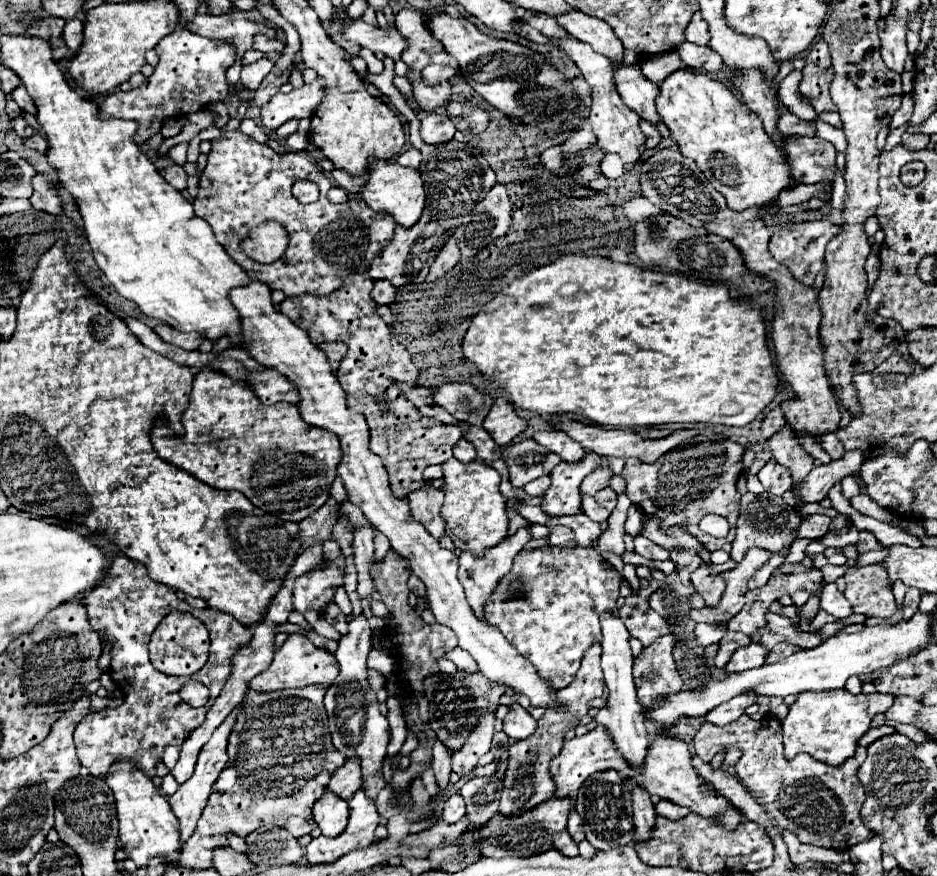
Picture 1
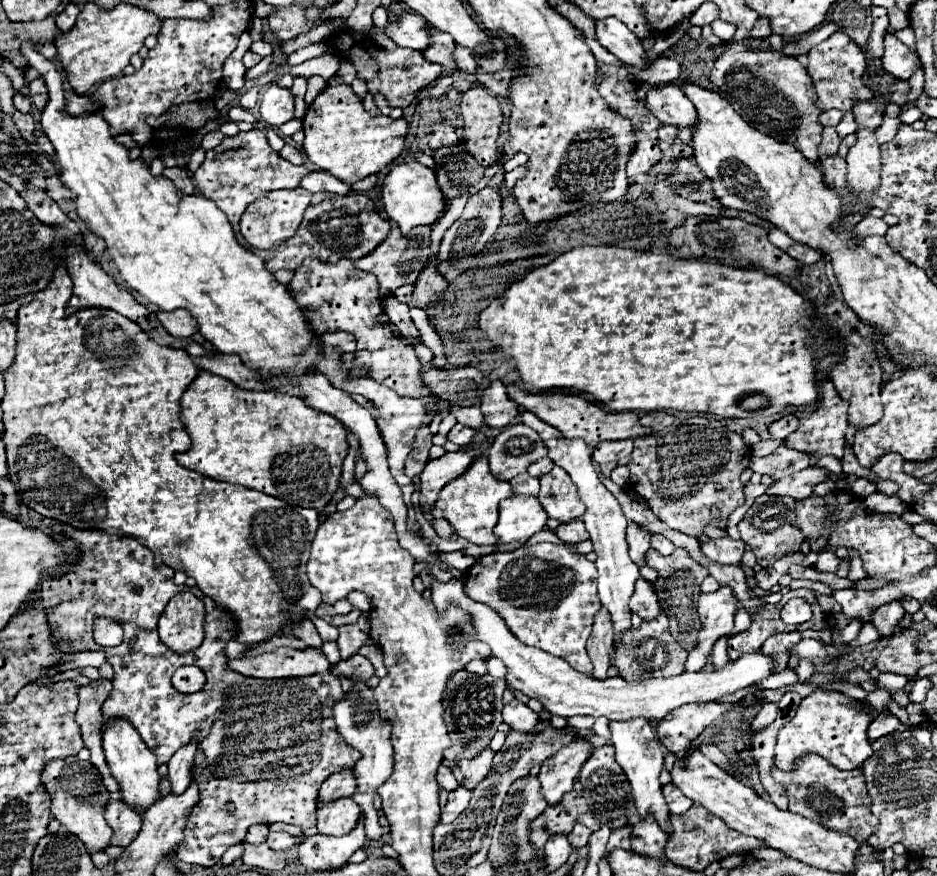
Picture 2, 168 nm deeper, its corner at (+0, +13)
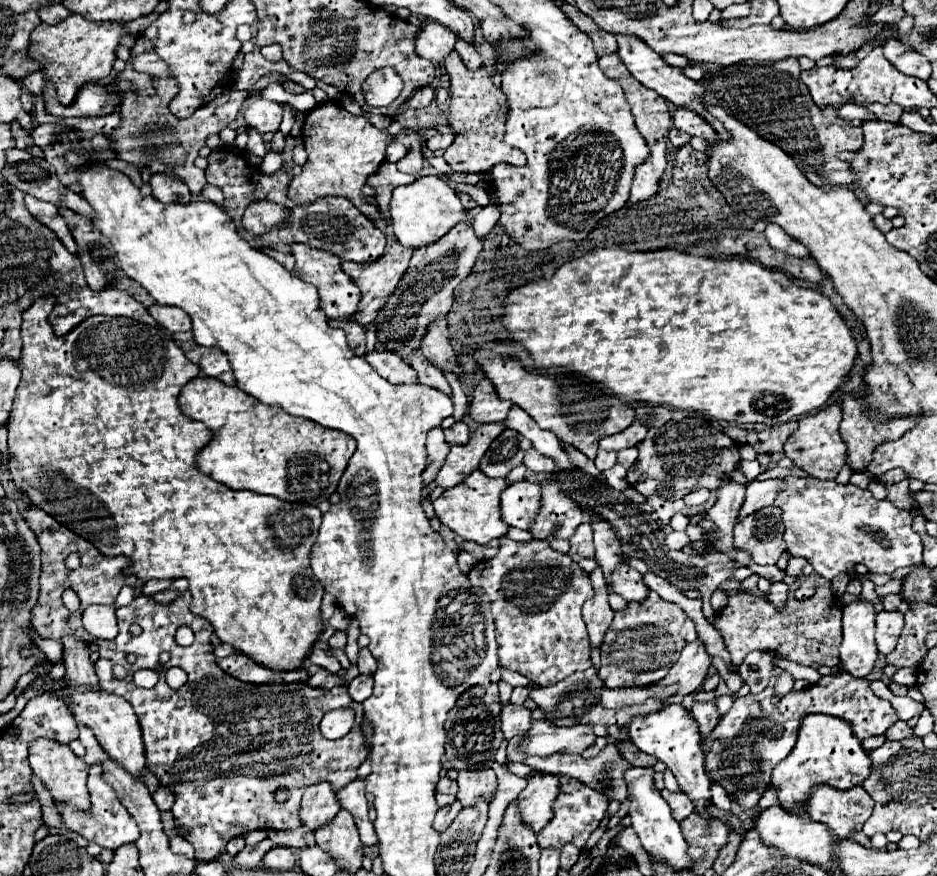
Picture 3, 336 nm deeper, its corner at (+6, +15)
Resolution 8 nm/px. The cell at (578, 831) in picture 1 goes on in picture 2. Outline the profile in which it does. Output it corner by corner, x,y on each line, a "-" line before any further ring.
576,825
574,829
572,829
572,833
568,835
568,841
570,841
570,845
574,847
574,849
580,849
580,847
584,847
586,843
588,843
588,837
590,837
590,829
588,827
584,827
584,825

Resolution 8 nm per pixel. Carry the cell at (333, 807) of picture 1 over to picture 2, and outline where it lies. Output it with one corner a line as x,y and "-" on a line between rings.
338,799
328,807
318,807
318,833
322,835
346,835
360,819
360,807
352,799

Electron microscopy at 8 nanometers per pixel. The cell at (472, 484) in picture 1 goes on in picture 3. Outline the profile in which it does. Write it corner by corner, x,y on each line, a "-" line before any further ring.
476,469
462,483
446,489
442,497
438,497
432,505
434,505
438,519
446,527
450,527
454,533
458,533
462,539
486,545
492,539
504,537
508,531
508,525
500,517
500,493
506,487
508,487
506,479
490,479
480,469

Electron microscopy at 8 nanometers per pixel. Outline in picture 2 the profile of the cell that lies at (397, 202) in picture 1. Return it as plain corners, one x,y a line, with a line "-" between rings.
418,161
396,165
386,175
386,179
382,183
382,199
384,199
386,219
394,221
400,227
402,235
408,235
418,225
438,223
444,217
446,209
448,209
446,197
444,197
442,189
436,183
436,173
432,169
420,165

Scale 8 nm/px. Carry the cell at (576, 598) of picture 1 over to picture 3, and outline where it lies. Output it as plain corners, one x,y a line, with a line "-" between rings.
502,537
496,557
478,561
468,573
470,585
482,589
490,597
492,615
496,623
498,659
500,665
518,671
532,679
536,685
554,685
576,671
592,667
588,631
582,621
582,605
592,597
590,575
578,567
578,563
560,551
554,551
548,541
512,541

